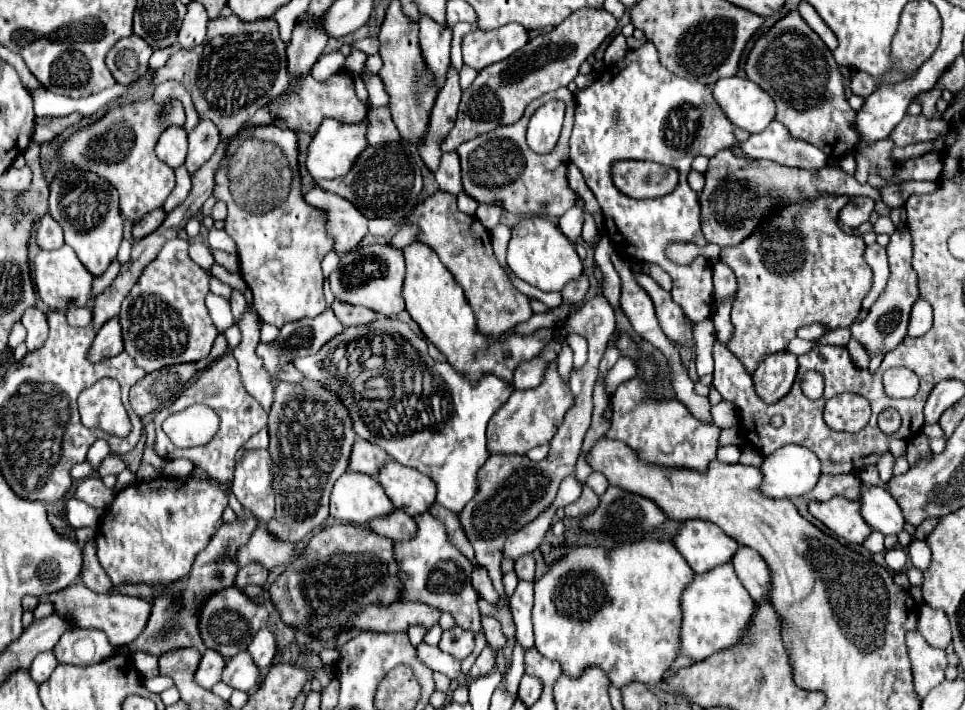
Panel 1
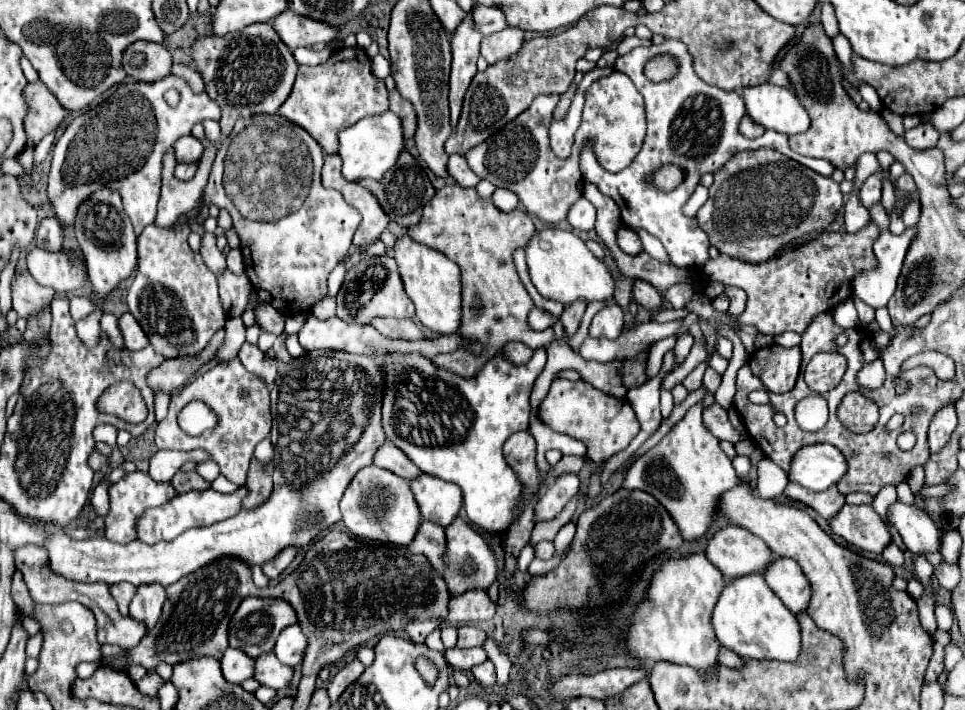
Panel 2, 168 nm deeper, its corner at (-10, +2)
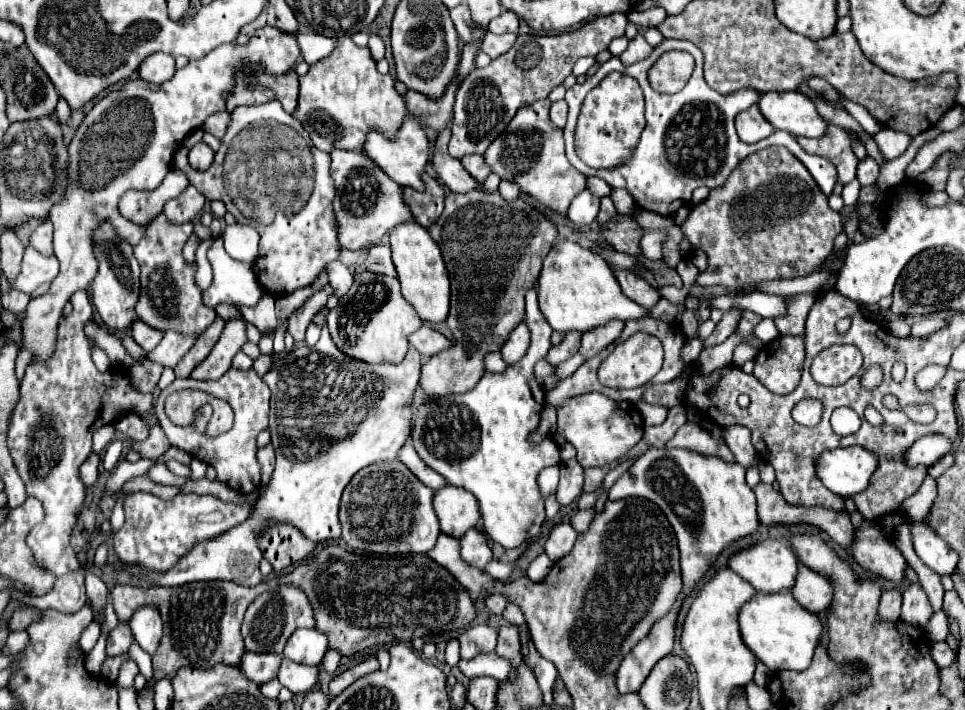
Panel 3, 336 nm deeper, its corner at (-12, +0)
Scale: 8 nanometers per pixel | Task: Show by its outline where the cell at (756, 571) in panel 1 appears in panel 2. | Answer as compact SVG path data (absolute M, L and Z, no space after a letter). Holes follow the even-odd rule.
M779 557L767 567L763 577L789 611L795 615L807 611L807 603L811 601L811 583L795 559Z

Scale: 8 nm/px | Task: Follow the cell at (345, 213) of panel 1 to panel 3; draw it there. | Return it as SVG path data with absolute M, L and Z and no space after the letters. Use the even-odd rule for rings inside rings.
M333 151L331 153L331 177L337 187L337 197L333 201L337 223L339 223L339 241L345 249L357 251L367 245L379 243L385 233L389 233L395 225L411 219L409 207L403 205L401 187L385 177L373 161L369 161L363 153L355 151Z

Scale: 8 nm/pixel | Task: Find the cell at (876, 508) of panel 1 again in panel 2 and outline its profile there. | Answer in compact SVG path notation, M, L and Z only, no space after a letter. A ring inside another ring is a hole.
M897 501L889 511L889 521L899 531L907 551L913 555L939 551L939 529L919 507Z

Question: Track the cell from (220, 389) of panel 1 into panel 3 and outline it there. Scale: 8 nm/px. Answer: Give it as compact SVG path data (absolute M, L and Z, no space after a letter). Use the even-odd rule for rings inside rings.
M229 369L223 377L215 379L215 381L199 381L199 379L175 379L165 391L159 393L157 401L155 401L155 413L159 417L161 429L165 431L167 439L171 445L187 451L191 457L197 457L201 461L205 461L207 465L211 465L217 471L217 479L221 483L227 483L231 489L241 491L241 493L249 493L253 489L259 487L259 465L257 465L257 435L261 431L267 429L267 419L269 419L269 387L265 385L263 377L259 377L253 369ZM179 389L201 389L207 391L219 399L225 399L231 409L235 411L235 423L233 427L217 437L209 437L205 435L205 425L201 423L193 423L193 425L175 425L167 415L165 415L165 397L169 397L173 391Z

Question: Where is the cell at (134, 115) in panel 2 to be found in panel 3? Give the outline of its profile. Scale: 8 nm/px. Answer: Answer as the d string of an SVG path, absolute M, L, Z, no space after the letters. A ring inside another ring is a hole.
M265 25L263 29L257 29L247 45L237 47L231 43L217 47L205 57L189 61L183 69L177 69L163 85L129 79L93 105L69 143L69 185L65 195L49 211L49 221L55 227L55 257L61 263L61 271L51 283L47 295L31 299L21 321L19 351L29 349L31 363L45 363L51 359L57 347L57 327L65 303L75 291L89 289L97 273L91 239L93 227L109 217L119 237L137 245L145 237L149 223L137 225L135 221L123 217L119 213L121 197L131 189L155 191L161 185L171 169L175 151L183 143L183 137L201 127L209 115L225 110L223 97L227 97L233 87L231 71L245 69L245 65L261 65L267 73L277 75L289 71L299 57L301 49L297 45L297 33L283 33L277 27Z

